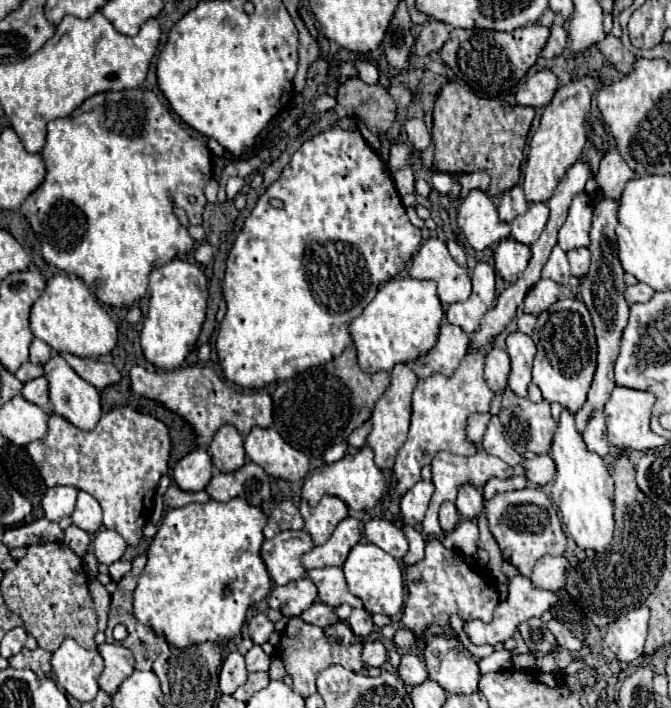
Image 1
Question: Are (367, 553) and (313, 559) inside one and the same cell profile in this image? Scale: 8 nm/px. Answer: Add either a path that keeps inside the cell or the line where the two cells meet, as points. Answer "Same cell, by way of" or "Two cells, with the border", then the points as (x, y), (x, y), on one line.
Two cells, with the border (342, 567), (345, 564), (345, 560), (347, 560), (351, 548), (363, 540)

